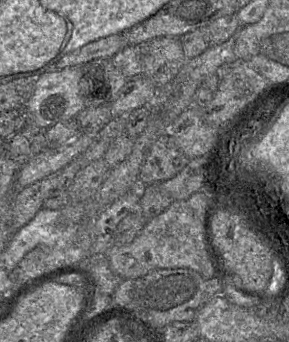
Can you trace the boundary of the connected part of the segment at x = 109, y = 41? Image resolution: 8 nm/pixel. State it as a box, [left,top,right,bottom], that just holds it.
[54,34,127,69]

